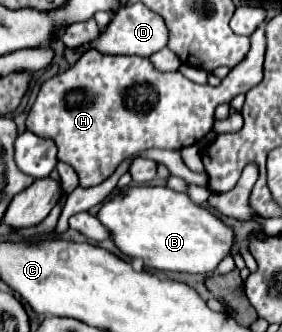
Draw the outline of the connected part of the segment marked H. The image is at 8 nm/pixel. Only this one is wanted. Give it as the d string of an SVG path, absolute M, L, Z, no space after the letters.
M259 26L251 34L251 48L247 58L239 66L231 68L221 86L201 86L185 78L181 72L159 72L155 66L141 56L109 56L99 50L87 50L81 58L65 72L53 76L41 84L35 104L27 116L27 130L39 138L53 140L57 146L57 160L69 164L83 188L97 186L107 180L117 166L143 150L149 148L167 148L181 150L199 142L213 126L213 112L217 104L231 102L237 94L245 94L263 80L263 54L265 54L265 26Z

